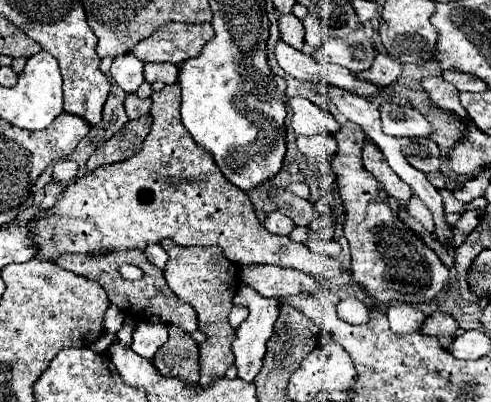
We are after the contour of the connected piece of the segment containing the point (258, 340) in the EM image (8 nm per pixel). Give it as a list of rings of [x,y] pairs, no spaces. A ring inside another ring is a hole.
[[[246,285],[238,289],[238,293],[234,295],[234,305],[242,305],[246,307],[250,313],[246,317],[246,321],[236,329],[236,339],[232,343],[232,351],[234,351],[234,365],[238,369],[238,377],[252,383],[254,377],[258,375],[260,367],[262,367],[262,357],[266,353],[266,341],[270,339],[272,335],[272,329],[274,329],[274,323],[278,319],[278,313],[280,313],[280,303],[276,298],[266,298],[254,291],[251,287]]]

